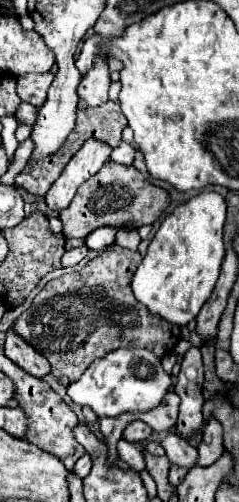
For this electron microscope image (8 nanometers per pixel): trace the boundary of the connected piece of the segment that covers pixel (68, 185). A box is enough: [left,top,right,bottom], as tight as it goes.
[45,138,111,212]

